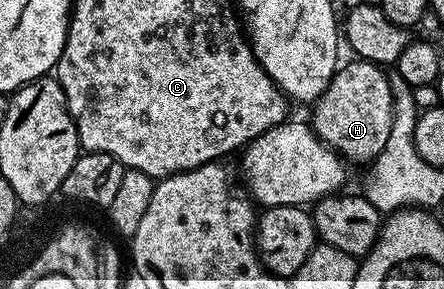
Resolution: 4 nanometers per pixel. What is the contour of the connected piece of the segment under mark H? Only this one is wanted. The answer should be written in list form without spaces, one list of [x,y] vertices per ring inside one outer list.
[[[357,58],[351,62],[336,71],[327,89],[315,101],[310,126],[327,147],[349,164],[368,165],[386,149],[386,141],[390,141],[392,85],[389,76],[384,76],[385,68],[381,64]]]

